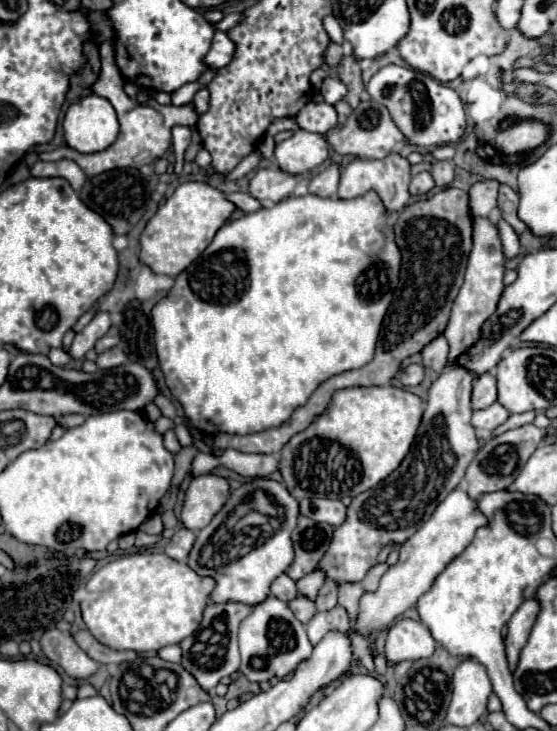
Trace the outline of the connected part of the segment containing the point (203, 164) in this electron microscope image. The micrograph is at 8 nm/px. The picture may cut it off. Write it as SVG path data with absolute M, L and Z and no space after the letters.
M204 148L198 152L195 158L195 162L201 168L205 169L209 176L216 176L218 175L217 172L214 171L211 165L211 155L210 153L205 150Z

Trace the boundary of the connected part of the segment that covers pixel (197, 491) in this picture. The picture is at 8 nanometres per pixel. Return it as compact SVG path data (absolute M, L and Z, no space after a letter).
M199 475L191 481L185 493L181 521L187 529L199 531L221 511L229 497L229 481L219 475Z

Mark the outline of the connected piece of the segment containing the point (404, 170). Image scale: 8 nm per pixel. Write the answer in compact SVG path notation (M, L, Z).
M389 153L385 159L379 159L379 161L375 161L375 159L353 159L341 171L339 197L341 199L353 199L353 197L359 197L359 195L373 189L373 191L377 191L377 195L385 203L387 213L395 213L395 211L401 211L409 201L409 191L407 191L409 181L411 181L411 165L399 153Z

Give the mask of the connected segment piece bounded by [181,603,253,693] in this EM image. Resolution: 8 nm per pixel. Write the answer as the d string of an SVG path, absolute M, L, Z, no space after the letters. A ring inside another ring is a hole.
M209 603L203 611L201 627L191 637L181 641L181 651L183 651L181 667L189 671L197 679L201 689L205 689L207 693L213 693L223 677L229 677L235 671L239 671L241 659L239 659L239 647L237 647L237 629L241 619L245 619L245 615L249 615L251 609L253 607L245 607L243 603L223 603L223 605ZM199 635L201 635L201 657L199 657L199 651L195 649Z

